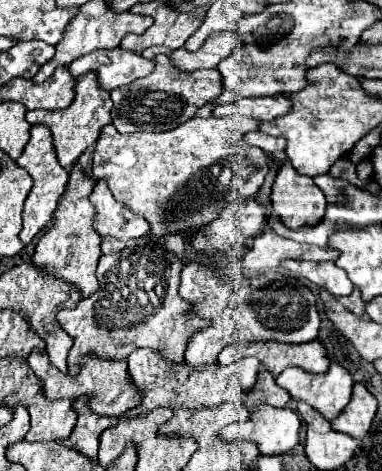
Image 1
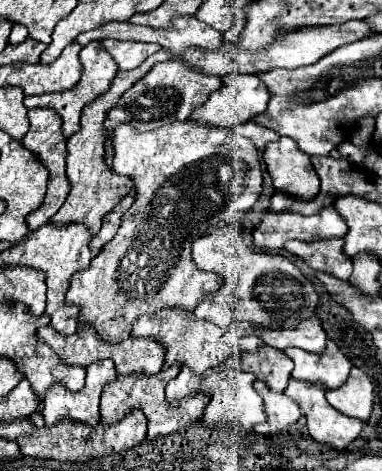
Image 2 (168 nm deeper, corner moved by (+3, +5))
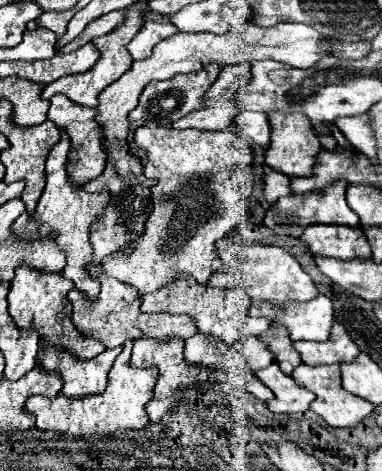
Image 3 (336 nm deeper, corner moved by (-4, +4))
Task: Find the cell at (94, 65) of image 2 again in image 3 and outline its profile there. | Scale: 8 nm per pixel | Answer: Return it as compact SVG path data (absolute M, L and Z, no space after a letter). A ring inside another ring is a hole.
M140 3L140 7L128 9L128 15L126 15L124 25L120 25L116 31L110 31L110 33L106 33L106 35L102 35L102 37L96 37L96 39L92 41L94 47L100 51L100 59L98 59L98 63L96 63L90 71L80 73L80 75L62 77L62 79L54 81L52 85L46 85L46 87L42 89L42 93L40 93L40 97L42 97L42 99L50 99L50 97L62 93L62 95L66 95L70 101L74 101L76 105L82 105L82 107L96 107L96 103L98 103L98 99L96 99L98 93L100 93L104 87L108 87L110 83L114 83L116 79L120 79L120 75L124 75L124 73L128 71L128 67L132 65L132 59L130 59L130 55L128 55L128 51L126 51L126 45L128 45L130 39L136 35L136 31L140 31L140 27L144 25L144 21L142 21L142 13L144 13L144 11L148 11L146 3Z

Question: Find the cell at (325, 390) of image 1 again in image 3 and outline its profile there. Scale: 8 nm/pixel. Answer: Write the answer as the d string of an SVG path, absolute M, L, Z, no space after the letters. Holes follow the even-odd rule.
M334 323L330 339L326 343L296 341L294 349L300 353L302 361L310 367L334 365L334 363L352 363L352 359L356 359L356 355L360 353L340 323Z

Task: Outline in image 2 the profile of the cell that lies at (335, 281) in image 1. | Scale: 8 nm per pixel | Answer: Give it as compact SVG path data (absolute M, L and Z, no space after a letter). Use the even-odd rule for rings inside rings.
M327 238L321 242L289 240L285 244L285 250L299 256L313 270L321 270L341 280L349 280L353 272L353 264L351 264L351 258L345 258L345 254L341 254L343 244L345 244L343 238Z

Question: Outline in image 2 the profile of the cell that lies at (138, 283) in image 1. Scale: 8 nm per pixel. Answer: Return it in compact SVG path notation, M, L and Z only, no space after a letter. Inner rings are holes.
M191 120L173 122L153 132L137 132L137 128L131 124L119 124L115 128L113 148L113 170L135 180L137 198L135 204L125 212L117 236L103 246L103 250L91 260L89 268L73 274L65 302L81 308L81 326L85 322L93 324L105 342L117 344L131 336L131 326L141 314L153 314L171 306L195 310L201 296L221 288L223 278L219 278L219 274L203 272L193 266L191 244L209 226L237 222L257 202L261 194L261 166L257 150L247 138L231 132L231 128L197 126ZM219 162L229 162L233 166L233 176L225 184L221 184L217 176Z

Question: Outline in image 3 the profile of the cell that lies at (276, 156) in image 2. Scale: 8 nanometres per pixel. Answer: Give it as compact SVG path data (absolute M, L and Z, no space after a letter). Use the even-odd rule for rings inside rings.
M272 113L268 115L272 123L272 139L270 147L266 149L266 165L290 179L296 177L312 177L314 175L314 163L316 155L320 153L320 141L316 135L312 135L312 127L308 127L308 119L302 115L280 115Z

